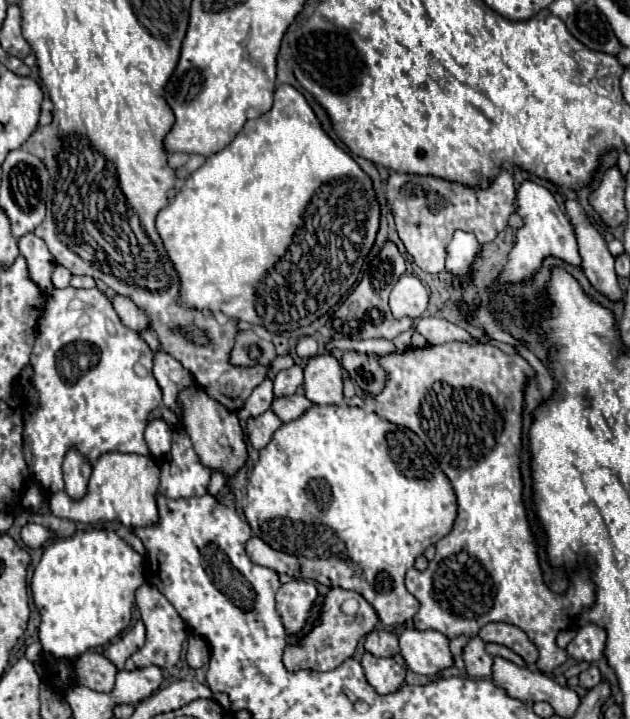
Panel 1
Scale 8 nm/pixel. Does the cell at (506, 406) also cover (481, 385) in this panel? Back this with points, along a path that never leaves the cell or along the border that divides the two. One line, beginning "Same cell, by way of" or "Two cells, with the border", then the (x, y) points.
Same cell, by way of (494, 394)

